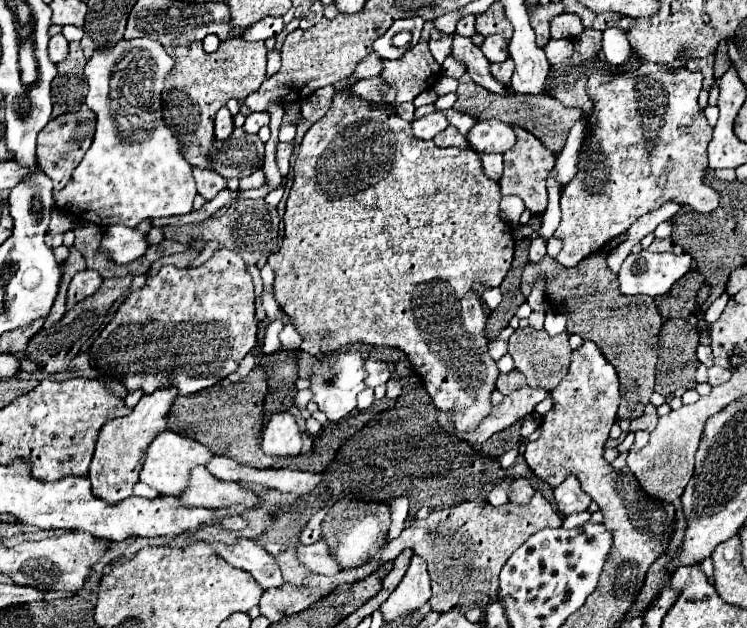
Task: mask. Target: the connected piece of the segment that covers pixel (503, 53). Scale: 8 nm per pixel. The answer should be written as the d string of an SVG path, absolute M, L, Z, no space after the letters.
M487 36L481 52L487 56L489 62L505 62L509 58L509 44L503 36Z

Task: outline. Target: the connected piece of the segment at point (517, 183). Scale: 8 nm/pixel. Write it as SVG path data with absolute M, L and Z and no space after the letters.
M513 128L515 134L517 134L517 142L511 150L507 150L503 154L503 160L505 160L505 172L499 180L499 186L501 186L501 194L507 196L507 194L515 194L519 196L523 202L525 202L525 208L531 212L531 214L543 214L545 208L547 208L547 188L545 188L545 178L547 174L551 172L553 164L555 164L555 156L527 130L523 128Z

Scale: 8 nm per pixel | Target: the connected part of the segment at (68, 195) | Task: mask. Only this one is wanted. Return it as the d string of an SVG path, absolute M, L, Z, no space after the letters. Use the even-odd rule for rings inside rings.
M135 38L121 40L106 50L97 50L87 61L84 74L89 86L87 106L97 114L97 132L91 148L87 150L81 164L73 170L67 186L53 194L55 208L75 214L83 222L93 222L101 228L123 224L139 226L145 220L181 216L193 210L193 198L197 194L195 180L191 174L191 164L181 152L179 138L165 126L161 102L163 102L163 82L173 70L173 58L157 40ZM123 56L127 56L127 70L121 70Z

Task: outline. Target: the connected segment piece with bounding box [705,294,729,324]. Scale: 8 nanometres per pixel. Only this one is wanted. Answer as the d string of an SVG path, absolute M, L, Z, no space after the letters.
M721 294L709 308L707 308L707 312L705 312L705 318L707 318L707 322L709 324L713 324L723 311L725 310L725 306L727 306L727 302L729 302L729 296L727 294Z

